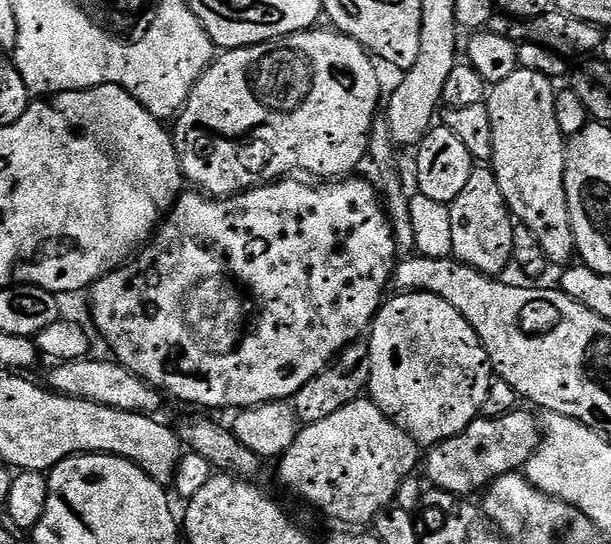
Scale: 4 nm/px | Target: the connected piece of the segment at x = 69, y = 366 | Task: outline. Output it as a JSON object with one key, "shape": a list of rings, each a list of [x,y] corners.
{"shape":[[[91,356],[71,362],[59,362],[51,367],[48,386],[56,394],[67,394],[70,398],[88,400],[108,408],[151,416],[159,413],[157,410],[161,408],[164,401],[163,395],[153,386],[149,386],[144,380],[132,374],[128,368],[113,360],[101,362],[97,356]]]}

